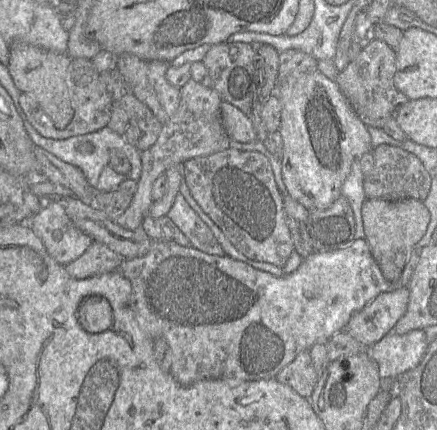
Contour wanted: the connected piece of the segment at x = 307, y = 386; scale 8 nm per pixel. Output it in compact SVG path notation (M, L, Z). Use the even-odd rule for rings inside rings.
M309 350L300 352L274 378L280 383L290 386L302 397L309 398L317 383L317 373Z

